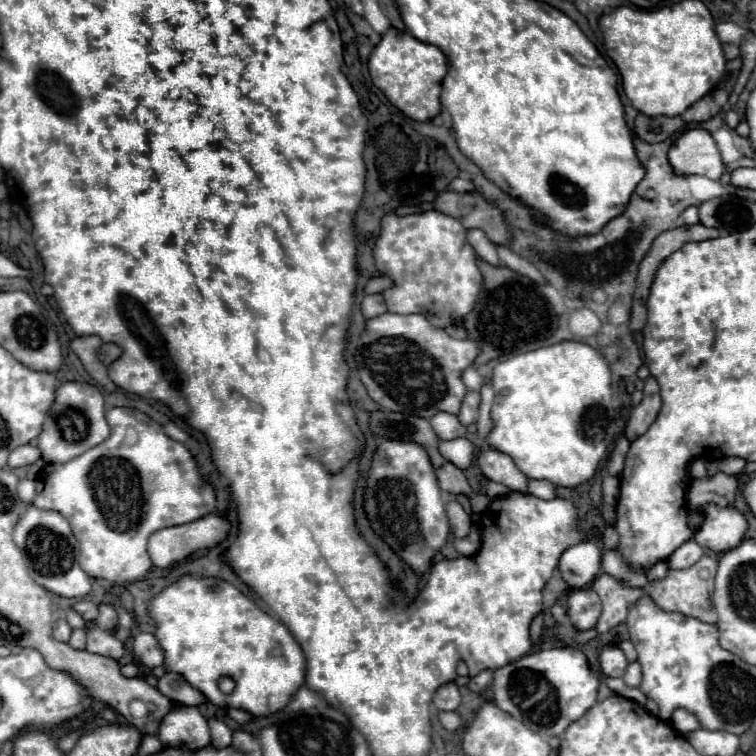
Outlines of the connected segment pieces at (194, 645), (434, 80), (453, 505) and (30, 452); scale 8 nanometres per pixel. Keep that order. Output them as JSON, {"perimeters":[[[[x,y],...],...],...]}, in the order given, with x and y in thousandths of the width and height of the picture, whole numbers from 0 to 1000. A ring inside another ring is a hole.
{"perimeters":[[[[241,763],[230,774],[212,782],[198,798],[198,813],[206,821],[206,845],[220,864],[222,888],[235,888],[251,906],[265,911],[272,925],[288,935],[310,935],[333,943],[336,948],[354,948],[376,938],[389,917],[405,903],[405,872],[392,845],[373,824],[360,819],[320,782],[294,766],[254,766]],[[304,893],[312,909],[304,919],[288,911],[288,896]]],[[[516,38],[495,62],[487,81],[487,91],[492,110],[537,155],[548,160],[571,160],[582,149],[582,112],[593,94],[593,83],[579,62],[558,57],[548,52],[542,44]]],[[[603,663],[590,665],[590,681],[593,681],[593,689],[595,689],[595,697],[598,697],[601,710],[614,713],[614,710],[622,708],[624,689],[622,689],[622,681],[611,673],[608,665],[603,665]]],[[[34,586],[29,591],[21,591],[13,599],[11,618],[16,618],[16,620],[21,620],[21,618],[37,618],[37,615],[48,612],[50,607],[56,607],[56,597],[45,586]]]]}

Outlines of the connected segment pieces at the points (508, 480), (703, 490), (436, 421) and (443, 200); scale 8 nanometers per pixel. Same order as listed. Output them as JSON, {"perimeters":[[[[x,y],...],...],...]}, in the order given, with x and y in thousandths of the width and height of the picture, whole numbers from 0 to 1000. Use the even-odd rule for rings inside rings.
{"perimeters":[[[[643,589],[640,594],[635,594],[630,610],[632,610],[632,618],[638,620],[638,626],[646,634],[669,642],[677,649],[696,652],[696,636],[698,636],[698,631],[690,623],[683,620],[683,615],[677,612],[677,607],[669,599],[664,599],[664,597]]],[[[947,626],[942,631],[931,631],[931,634],[918,634],[913,639],[910,655],[907,655],[910,671],[929,673],[937,665],[963,671],[971,663],[974,644],[976,644],[976,634],[958,628],[958,626]]],[[[587,544],[577,546],[569,554],[569,562],[582,581],[606,581],[606,578],[614,578],[616,573],[616,565],[606,557],[606,552],[598,546],[587,546]]],[[[587,253],[574,263],[574,276],[603,287],[616,303],[638,303],[651,321],[672,324],[675,319],[664,279],[632,255]]]]}

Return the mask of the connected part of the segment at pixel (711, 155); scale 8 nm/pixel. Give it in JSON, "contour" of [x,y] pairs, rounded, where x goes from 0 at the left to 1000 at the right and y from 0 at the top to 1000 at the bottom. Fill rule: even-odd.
{"contour":[[[929,168],[905,173],[884,205],[886,216],[892,216],[892,226],[902,226],[902,231],[918,229],[937,237],[952,237],[960,226],[947,187]]]}

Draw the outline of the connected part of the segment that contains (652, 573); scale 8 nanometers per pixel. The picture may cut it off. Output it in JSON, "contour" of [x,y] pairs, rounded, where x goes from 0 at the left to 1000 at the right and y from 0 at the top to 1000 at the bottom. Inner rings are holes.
{"contour":[[[881,742],[868,745],[868,747],[865,747],[865,750],[857,755],[857,766],[860,766],[860,771],[878,766],[878,763],[884,761],[884,755],[886,755],[886,750],[884,750],[884,745],[881,745]]]}

